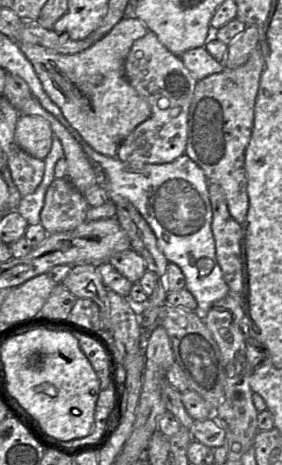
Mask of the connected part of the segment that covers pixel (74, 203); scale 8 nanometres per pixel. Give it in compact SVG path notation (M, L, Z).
M67 177L55 178L46 192L40 223L47 235L70 231L87 221L89 207Z

